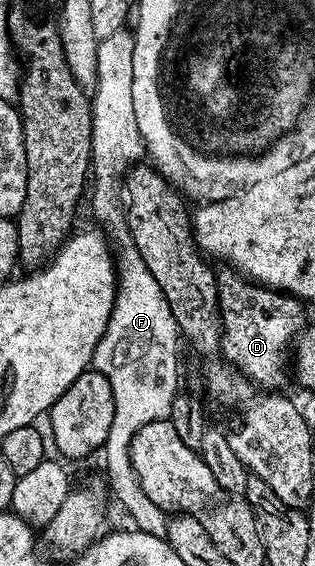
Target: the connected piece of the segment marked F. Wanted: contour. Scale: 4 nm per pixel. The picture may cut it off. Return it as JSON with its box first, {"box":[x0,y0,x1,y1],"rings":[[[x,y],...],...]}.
{"box":[90,28,180,538],"rings":[[[126,28],[118,30],[99,41],[97,48],[97,78],[94,83],[91,108],[93,110],[93,150],[91,152],[92,187],[90,195],[92,212],[105,231],[114,247],[115,271],[118,273],[118,288],[114,298],[113,312],[109,316],[108,326],[93,351],[91,367],[108,378],[112,386],[113,418],[108,430],[108,438],[102,447],[102,455],[106,462],[104,471],[107,485],[113,499],[122,504],[134,524],[133,527],[142,533],[152,534],[154,537],[164,538],[169,520],[167,511],[152,502],[143,492],[136,472],[132,468],[130,444],[137,430],[150,422],[167,420],[171,414],[172,399],[179,391],[178,385],[178,342],[180,333],[177,322],[172,316],[170,304],[156,282],[156,279],[146,267],[131,238],[130,230],[125,222],[123,209],[120,205],[120,189],[122,175],[138,161],[145,157],[145,144],[140,128],[137,125],[136,113],[133,111],[132,79],[133,79],[133,47],[135,40],[133,33]]]}

